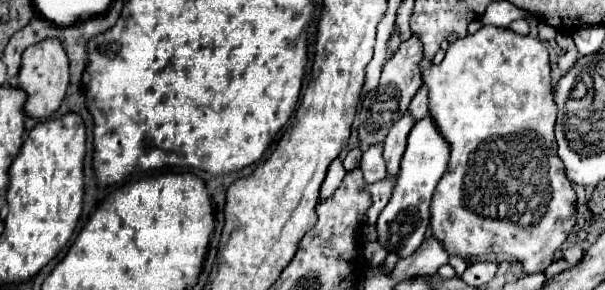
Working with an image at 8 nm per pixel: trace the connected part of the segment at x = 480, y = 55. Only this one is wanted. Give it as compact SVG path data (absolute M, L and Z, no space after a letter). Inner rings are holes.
M483 26L475 34L467 34L465 38L457 38L453 44L449 44L445 58L441 64L435 64L427 70L423 70L423 82L429 88L429 112L433 120L437 122L439 130L445 134L445 140L451 144L451 160L449 160L449 170L441 178L433 202L431 202L431 228L433 236L441 238L445 242L445 250L449 254L457 256L477 256L477 258L487 258L489 254L505 253L515 256L525 274L537 274L541 270L547 270L547 266L553 262L553 252L563 246L567 240L569 232L575 226L575 190L565 176L565 164L557 156L557 142L555 142L555 116L557 116L557 106L553 100L553 80L551 80L551 66L549 66L549 52L543 46L543 42L531 38L531 36L521 36L509 28L497 28L497 26Z

